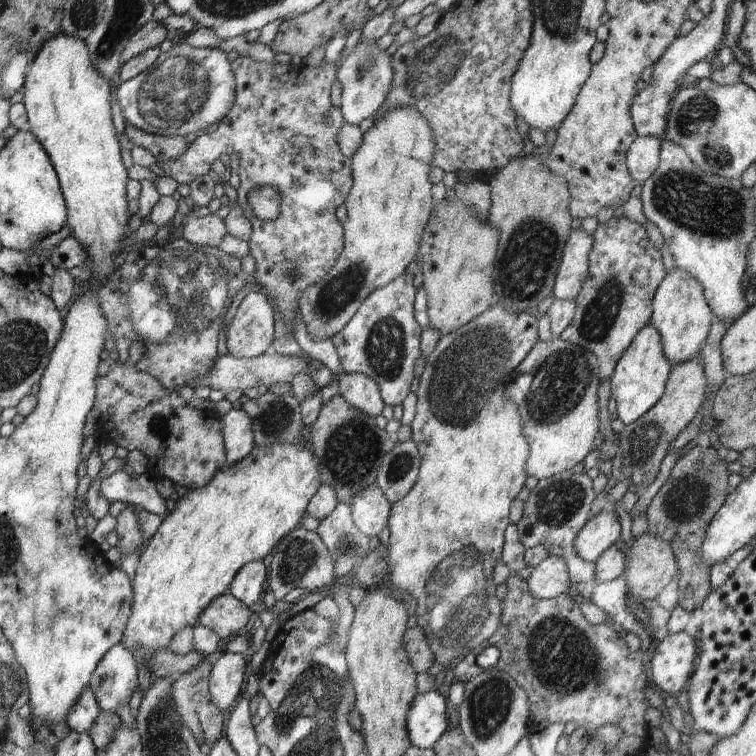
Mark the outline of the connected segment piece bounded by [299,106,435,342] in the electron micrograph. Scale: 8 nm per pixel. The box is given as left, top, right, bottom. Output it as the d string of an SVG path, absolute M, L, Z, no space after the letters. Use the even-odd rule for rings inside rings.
M409 106L388 109L367 132L351 156L352 190L344 202L347 219L343 224L344 246L336 264L319 283L304 290L299 309L306 322L307 333L314 342L323 341L348 324L364 299L405 273L410 262L419 257L422 233L433 209L432 183L428 179L433 164L435 140L429 122Z

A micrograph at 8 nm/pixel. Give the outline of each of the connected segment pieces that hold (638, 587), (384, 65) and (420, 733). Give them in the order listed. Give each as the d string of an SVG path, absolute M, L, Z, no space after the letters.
M650 533L643 534L634 539L631 550L626 550L628 566L622 575L626 577L629 595L641 601L646 598L656 598L662 589L676 576L679 568L668 539L652 536Z
M374 39L358 41L352 51L342 60L337 68L337 79L340 81L341 105L340 110L344 120L353 125L359 125L368 116L374 116L388 96L394 74L391 56L386 50L380 49Z
M437 689L415 694L405 724L411 746L432 749L448 724L446 700Z

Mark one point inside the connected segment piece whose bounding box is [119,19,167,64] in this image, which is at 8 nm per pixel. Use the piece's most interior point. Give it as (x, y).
(152, 34)

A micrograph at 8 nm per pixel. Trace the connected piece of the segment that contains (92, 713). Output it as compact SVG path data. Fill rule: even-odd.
M86 687L72 703L65 720L72 731L88 733L92 728L92 724L95 723L100 709L92 689Z

